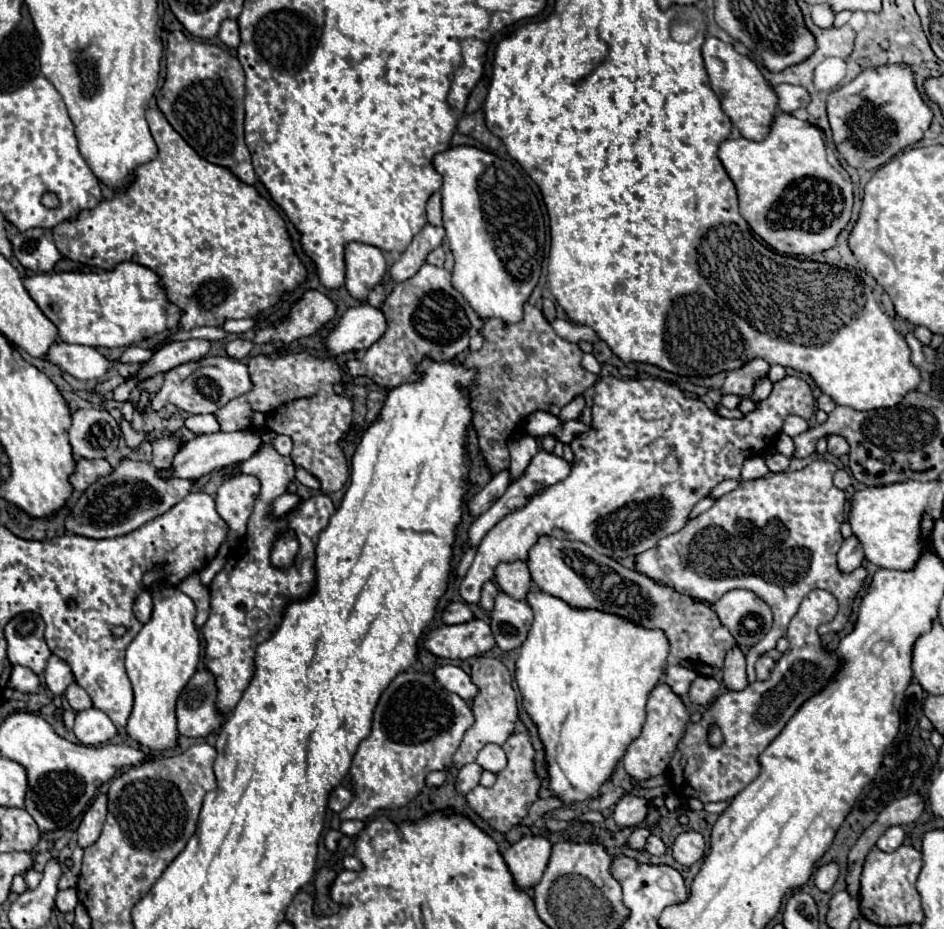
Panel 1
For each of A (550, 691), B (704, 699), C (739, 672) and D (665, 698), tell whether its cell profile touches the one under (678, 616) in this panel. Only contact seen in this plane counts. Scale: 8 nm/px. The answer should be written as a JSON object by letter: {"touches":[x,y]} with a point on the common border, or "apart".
{"A":{"touches":[617,615]},"B":{"touches":[704,675]},"C":{"touches":[725,657]},"D":"apart"}

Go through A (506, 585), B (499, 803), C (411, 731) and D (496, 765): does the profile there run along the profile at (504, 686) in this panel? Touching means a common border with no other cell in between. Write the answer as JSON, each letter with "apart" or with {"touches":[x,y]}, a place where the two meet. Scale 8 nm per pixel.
{"A":"apart","B":{"touches":[508,737]},"C":{"touches":[464,733]},"D":{"touches":[486,745]}}

